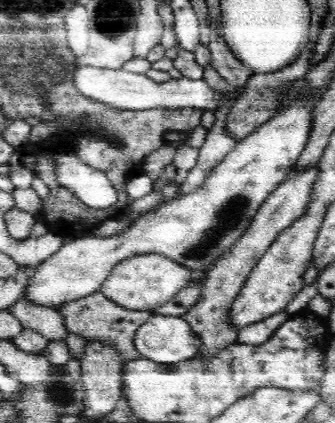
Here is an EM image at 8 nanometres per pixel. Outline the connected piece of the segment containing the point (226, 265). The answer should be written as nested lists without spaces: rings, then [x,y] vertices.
[[[317,163],[298,171],[292,168],[288,177],[279,183],[276,189],[264,200],[256,212],[249,228],[234,243],[227,254],[217,260],[208,270],[203,296],[181,317],[201,338],[200,351],[192,358],[209,360],[219,353],[219,349],[238,343],[238,330],[230,322],[229,310],[240,289],[258,260],[266,253],[277,235],[303,215],[311,202],[313,185],[317,179]]]

